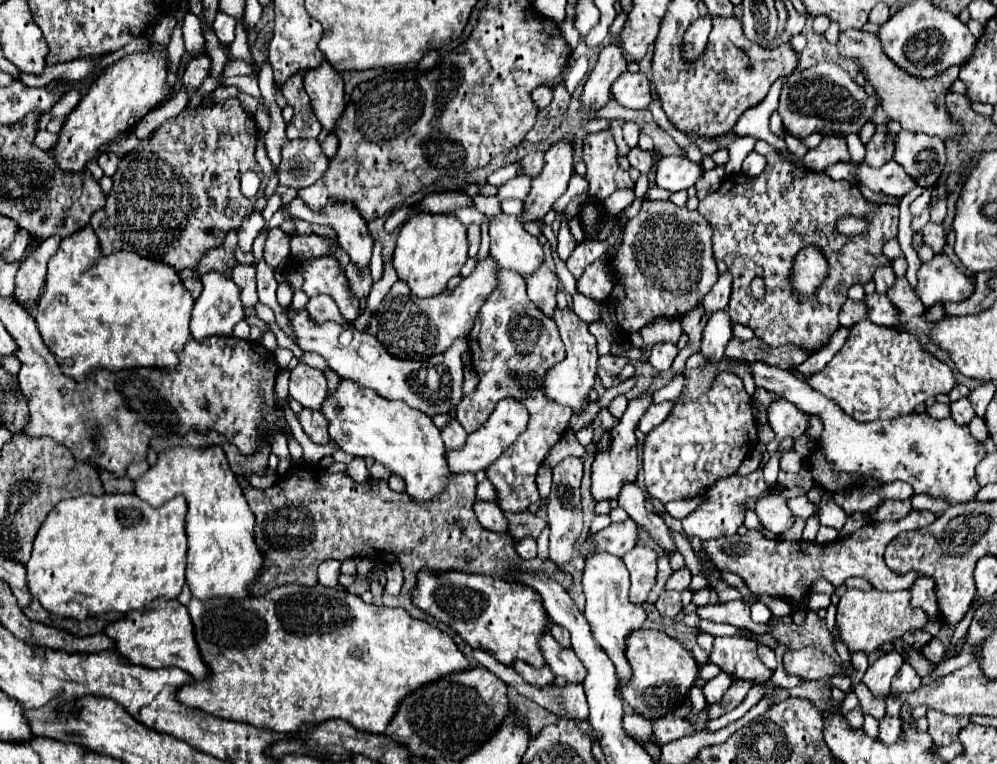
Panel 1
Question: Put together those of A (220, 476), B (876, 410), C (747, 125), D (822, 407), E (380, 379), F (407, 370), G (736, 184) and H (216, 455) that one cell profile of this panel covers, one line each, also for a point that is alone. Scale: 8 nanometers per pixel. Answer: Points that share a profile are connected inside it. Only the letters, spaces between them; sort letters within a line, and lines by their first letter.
A H
B
C
D
E F
G

